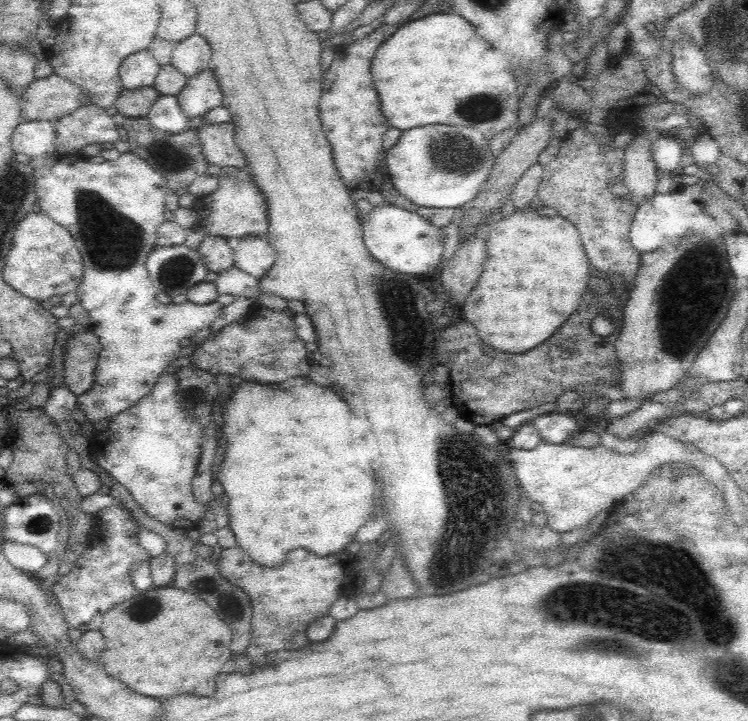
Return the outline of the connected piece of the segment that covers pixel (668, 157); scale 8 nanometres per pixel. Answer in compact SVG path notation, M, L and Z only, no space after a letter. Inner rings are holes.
M665 133L651 142L651 155L656 168L662 170L663 175L677 176L681 170L679 168L680 158L682 158L682 140L671 138L669 133Z

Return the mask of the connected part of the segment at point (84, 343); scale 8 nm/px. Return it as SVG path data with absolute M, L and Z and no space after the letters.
M94 332L72 334L63 350L64 386L76 396L90 390L94 384L96 363L101 344Z

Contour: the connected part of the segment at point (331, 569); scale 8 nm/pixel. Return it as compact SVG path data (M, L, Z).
M240 545L222 549L215 562L217 569L230 584L243 590L252 604L252 639L245 653L254 666L263 667L274 653L308 645L308 625L314 618L328 614L342 586L350 582L344 570L346 560L343 553L314 556L304 548L296 548L280 566L256 572L256 564L243 553Z

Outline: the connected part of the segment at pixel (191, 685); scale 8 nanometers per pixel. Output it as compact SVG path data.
M172 586L152 587L147 591L138 592L122 604L113 606L104 613L99 631L106 640L106 646L99 658L106 673L120 678L138 694L152 698L172 698L176 694L212 694L216 682L214 678L222 672L224 664L232 656L228 648L232 642L230 626L220 620L220 616L204 599L193 592Z

